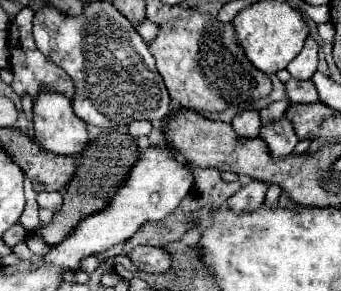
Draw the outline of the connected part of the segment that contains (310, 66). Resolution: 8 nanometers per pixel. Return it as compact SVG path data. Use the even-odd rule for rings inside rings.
M307 39L303 51L287 65L287 71L295 79L311 79L311 75L317 69L317 51L319 51L319 45L313 39Z

